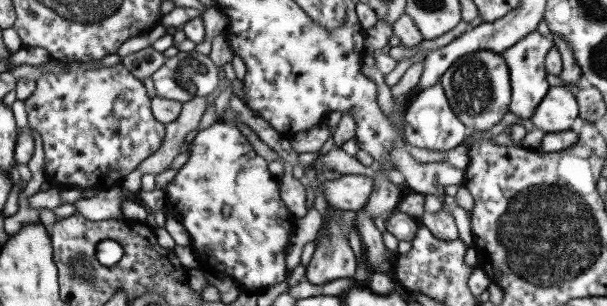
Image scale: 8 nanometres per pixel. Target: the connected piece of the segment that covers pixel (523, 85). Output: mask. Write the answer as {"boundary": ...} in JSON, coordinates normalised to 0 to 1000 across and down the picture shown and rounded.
{"boundary":[[[883,98],[868,108],[857,134],[824,173],[837,216],[842,314],[839,366],[852,386],[870,389],[880,373],[880,353],[903,297],[898,255],[896,183],[911,144],[906,118],[890,118]]]}

